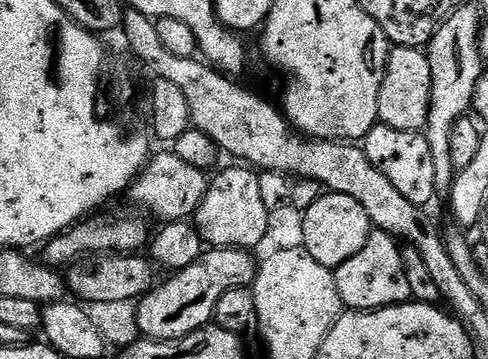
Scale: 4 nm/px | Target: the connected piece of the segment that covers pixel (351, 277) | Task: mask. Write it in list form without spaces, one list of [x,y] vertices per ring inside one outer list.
[[[373,230],[366,246],[362,246],[362,250],[354,254],[354,258],[346,258],[346,262],[335,268],[334,273],[338,294],[341,295],[345,309],[374,312],[378,308],[389,308],[412,300],[410,282],[406,280],[406,270],[402,262],[401,245],[389,232]]]

